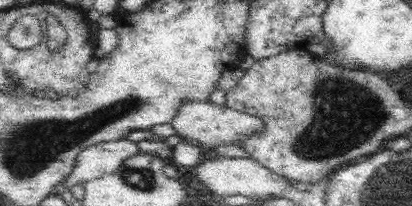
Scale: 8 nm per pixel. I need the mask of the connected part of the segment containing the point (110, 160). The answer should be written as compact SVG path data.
M125 139L89 146L79 154L73 172L61 184L69 189L78 182L87 182L102 174L117 172L123 162L139 153L138 144Z

